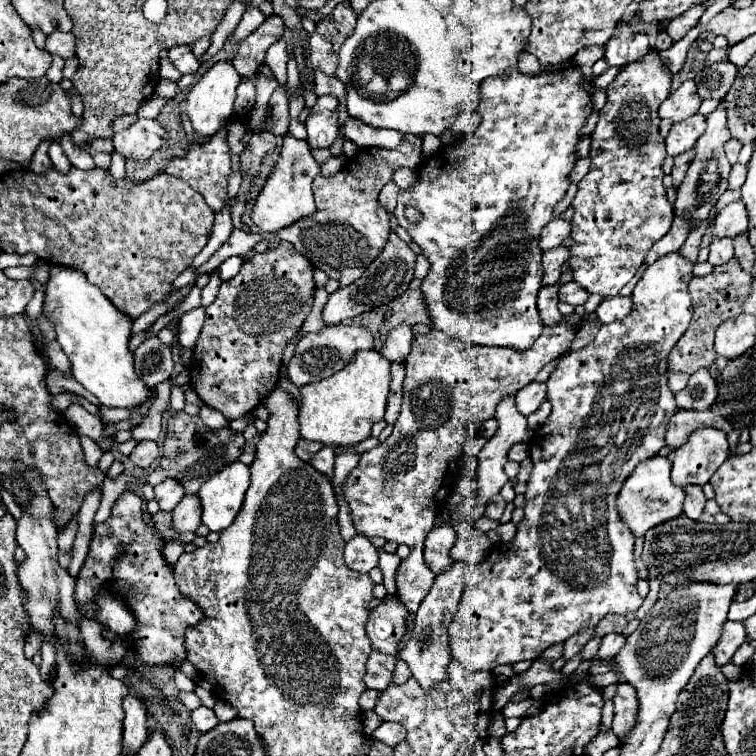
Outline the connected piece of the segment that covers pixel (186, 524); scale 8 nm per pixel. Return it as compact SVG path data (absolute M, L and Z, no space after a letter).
M199 494L183 496L173 510L173 528L177 532L195 532L201 524L201 500Z

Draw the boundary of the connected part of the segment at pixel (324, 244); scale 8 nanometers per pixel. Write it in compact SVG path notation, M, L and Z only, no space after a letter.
M405 136L401 144L393 150L387 148L363 148L333 176L317 176L313 180L313 196L317 210L297 224L281 228L277 236L285 242L291 242L315 268L323 270L329 278L341 282L341 286L353 284L363 268L379 256L385 242L389 240L391 224L385 208L379 206L379 190L393 180L393 172L401 166L415 168L421 158L421 138Z

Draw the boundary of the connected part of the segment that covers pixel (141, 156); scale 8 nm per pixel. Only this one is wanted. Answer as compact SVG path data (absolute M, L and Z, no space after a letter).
M141 118L131 128L113 136L113 152L125 160L147 162L167 140L167 130L157 120Z

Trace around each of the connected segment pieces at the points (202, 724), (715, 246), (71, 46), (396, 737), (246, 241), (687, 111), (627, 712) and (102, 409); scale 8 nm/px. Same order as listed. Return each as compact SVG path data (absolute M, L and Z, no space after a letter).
M199 706L197 710L193 710L191 720L193 720L193 724L197 726L199 732L209 732L211 728L215 728L219 724L215 712L211 708L205 708L205 706Z
M715 240L709 248L711 248L709 262L713 266L727 264L733 258L733 240Z
M53 32L47 38L47 50L65 60L73 58L75 56L75 36L71 32Z
M383 722L373 732L373 738L387 744L387 746L397 746L401 740L405 740L405 728L397 722Z
M233 230L233 234L229 236L229 240L203 264L199 266L197 274L195 274L195 280L201 276L201 274L211 274L213 270L219 268L219 264L223 260L227 260L229 256L243 256L247 254L249 250L253 250L253 246L263 240L261 234L255 232L243 232L243 230Z
M687 80L683 82L675 92L669 94L669 98L661 104L659 108L659 116L663 120L671 120L671 122L681 122L693 114L697 114L701 106L701 98L697 94L695 82Z
M619 684L613 702L615 702L615 718L611 730L619 740L623 740L629 734L629 730L633 730L633 726L637 724L639 702L635 696L635 688L631 684Z
M99 404L99 418L101 418L101 422L103 422L105 426L107 426L107 424L121 422L121 420L127 420L131 412L133 412L133 410L125 410L125 408L109 408L109 406Z

